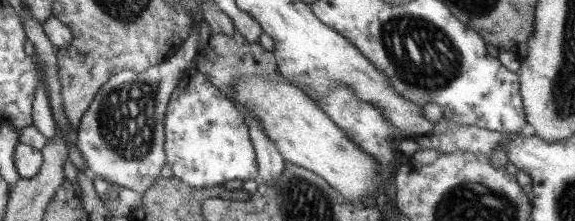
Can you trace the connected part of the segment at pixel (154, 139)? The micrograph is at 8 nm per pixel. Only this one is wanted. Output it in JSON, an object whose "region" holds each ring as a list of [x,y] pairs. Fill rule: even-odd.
{"region":[[[198,28],[163,63],[153,65],[143,73],[133,69],[112,76],[92,100],[87,113],[76,129],[77,147],[86,159],[88,173],[121,185],[143,195],[159,178],[165,161],[163,153],[163,111],[174,95],[180,81],[199,55]]]}

